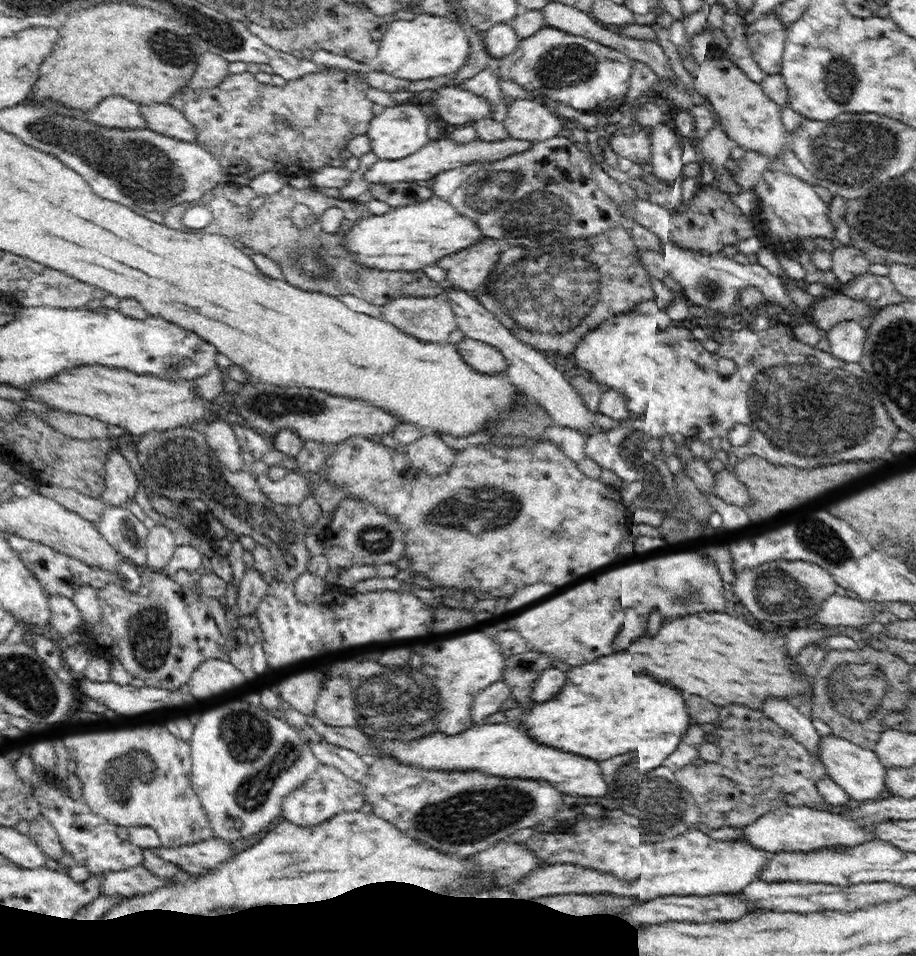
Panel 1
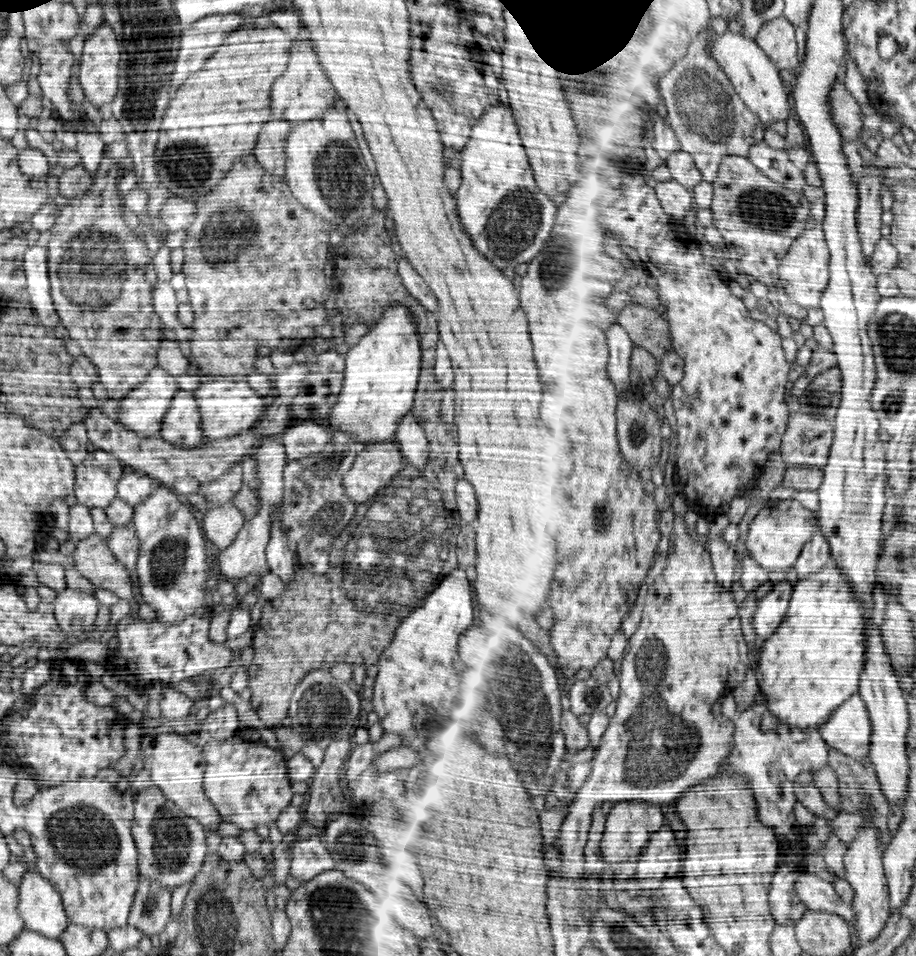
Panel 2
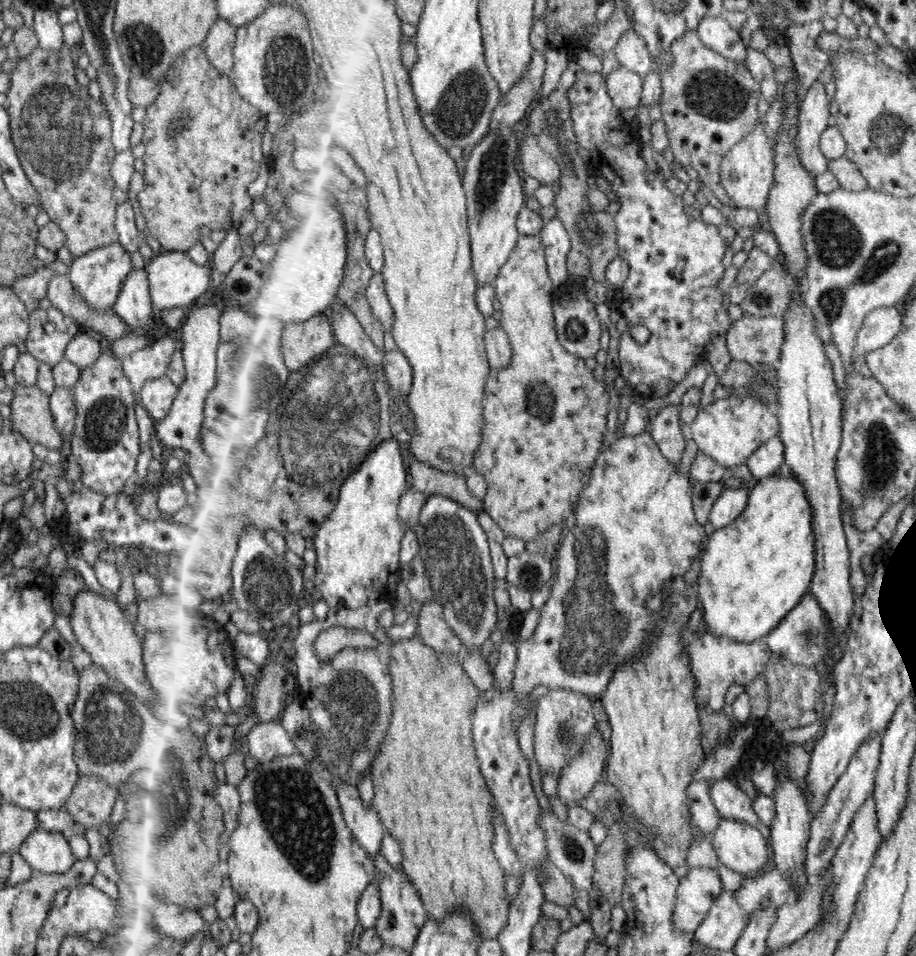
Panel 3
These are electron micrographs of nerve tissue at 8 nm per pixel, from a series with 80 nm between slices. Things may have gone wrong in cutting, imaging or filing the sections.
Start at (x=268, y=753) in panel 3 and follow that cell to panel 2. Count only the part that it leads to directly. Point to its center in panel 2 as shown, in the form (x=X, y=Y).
(x=309, y=859)

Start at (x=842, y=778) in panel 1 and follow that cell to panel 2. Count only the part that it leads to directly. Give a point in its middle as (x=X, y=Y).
(x=826, y=936)

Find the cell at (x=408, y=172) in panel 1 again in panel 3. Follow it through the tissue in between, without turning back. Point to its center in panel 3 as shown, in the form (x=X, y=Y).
(x=181, y=430)

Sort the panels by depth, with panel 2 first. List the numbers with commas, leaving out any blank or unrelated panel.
2, 3, 1

